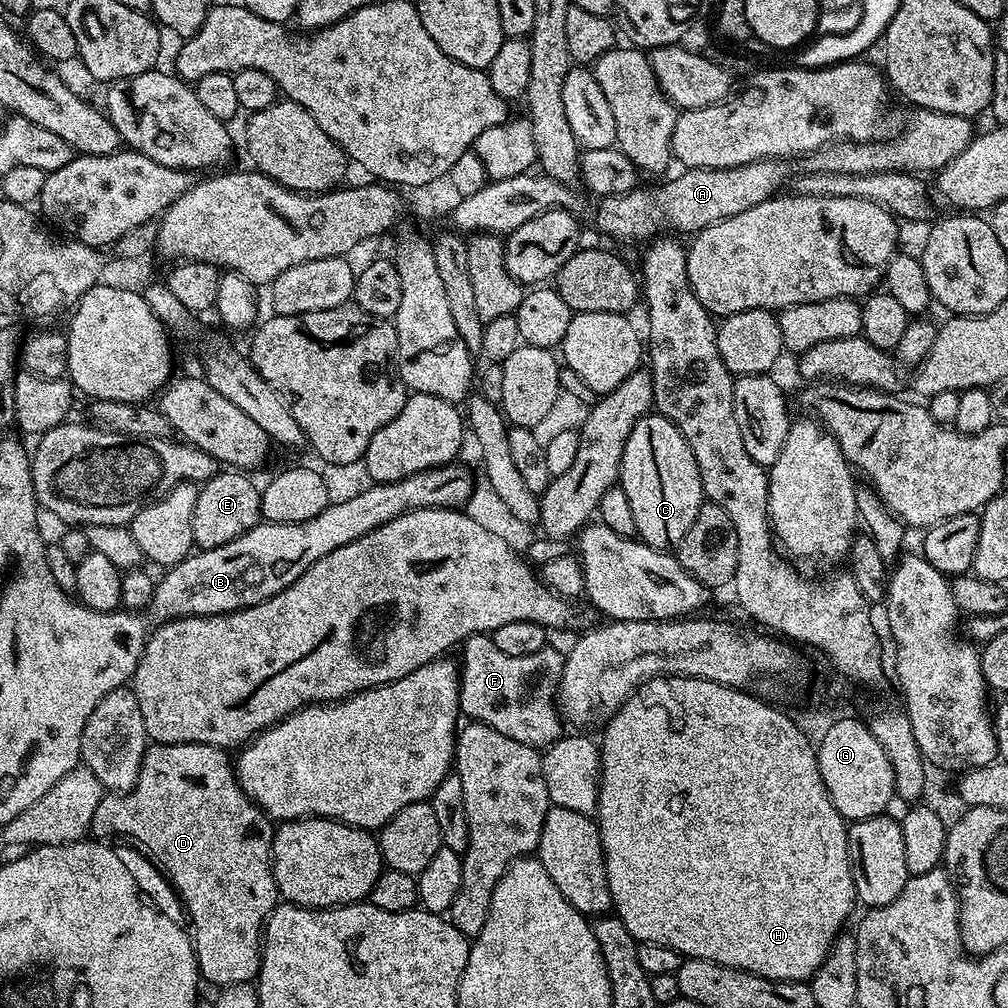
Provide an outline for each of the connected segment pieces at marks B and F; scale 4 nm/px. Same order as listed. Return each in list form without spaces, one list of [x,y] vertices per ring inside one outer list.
[[[455,463],[444,465],[443,468],[429,468],[427,472],[419,472],[413,476],[402,478],[398,482],[378,484],[372,482],[368,488],[362,490],[356,497],[337,504],[329,503],[322,514],[314,514],[307,522],[294,522],[293,524],[269,524],[261,522],[255,524],[246,534],[234,538],[217,548],[202,548],[193,551],[182,562],[171,565],[164,577],[156,580],[156,589],[151,602],[146,609],[147,615],[156,619],[157,625],[167,620],[180,620],[183,616],[222,616],[226,612],[240,612],[244,608],[253,608],[270,598],[274,594],[286,591],[296,579],[314,562],[326,558],[338,546],[346,546],[390,522],[407,512],[419,508],[453,508],[464,506],[468,495],[472,492],[472,476],[464,468],[456,468]]]
[[[481,634],[478,636],[470,636],[464,641],[462,645],[462,651],[464,653],[458,656],[459,663],[462,665],[462,671],[460,672],[460,710],[461,713],[469,721],[479,722],[490,726],[494,730],[498,730],[498,734],[506,734],[506,738],[514,738],[514,742],[522,742],[523,744],[529,744],[531,748],[540,750],[549,744],[553,744],[556,740],[559,740],[562,735],[562,712],[558,707],[558,689],[560,686],[560,676],[564,673],[564,657],[563,651],[559,652],[558,649],[552,648],[553,646],[546,646],[542,650],[538,650],[534,654],[522,654],[522,658],[514,658],[514,654],[502,654],[502,650],[498,650],[498,646],[494,646],[491,635]]]

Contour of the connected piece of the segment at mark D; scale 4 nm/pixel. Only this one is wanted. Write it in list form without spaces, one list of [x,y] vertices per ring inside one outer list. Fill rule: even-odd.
[[[153,743],[144,752],[140,773],[136,784],[130,791],[123,794],[105,794],[98,802],[98,810],[94,810],[91,835],[96,838],[108,838],[111,832],[117,832],[120,836],[133,836],[150,855],[155,863],[162,869],[165,877],[170,881],[173,889],[184,899],[188,907],[190,923],[190,935],[196,949],[196,964],[200,967],[201,977],[212,984],[227,986],[230,984],[252,984],[260,975],[260,953],[262,951],[262,933],[268,923],[268,916],[278,903],[276,880],[272,877],[272,837],[274,824],[269,817],[264,815],[261,808],[248,797],[242,790],[242,786],[236,781],[233,761],[228,760],[229,753],[223,748],[215,748],[209,744],[157,744]]]

